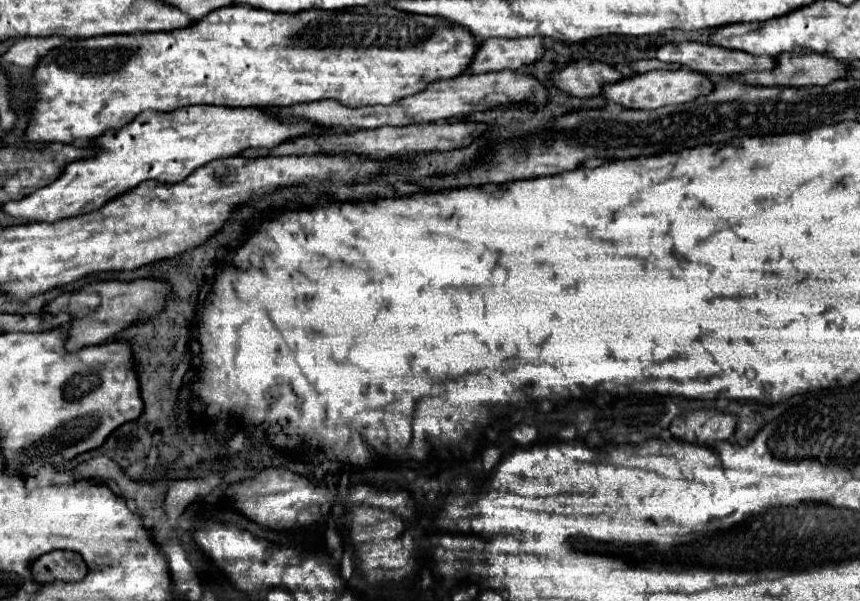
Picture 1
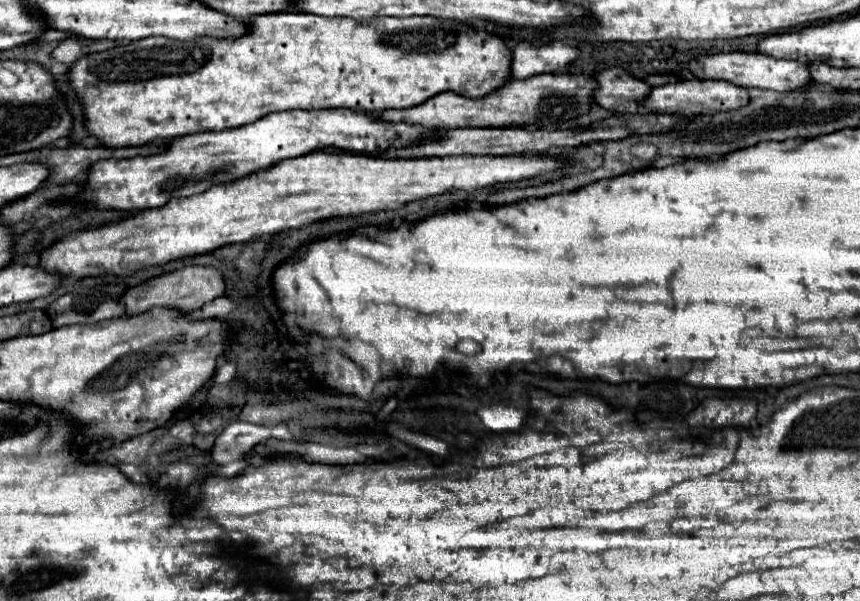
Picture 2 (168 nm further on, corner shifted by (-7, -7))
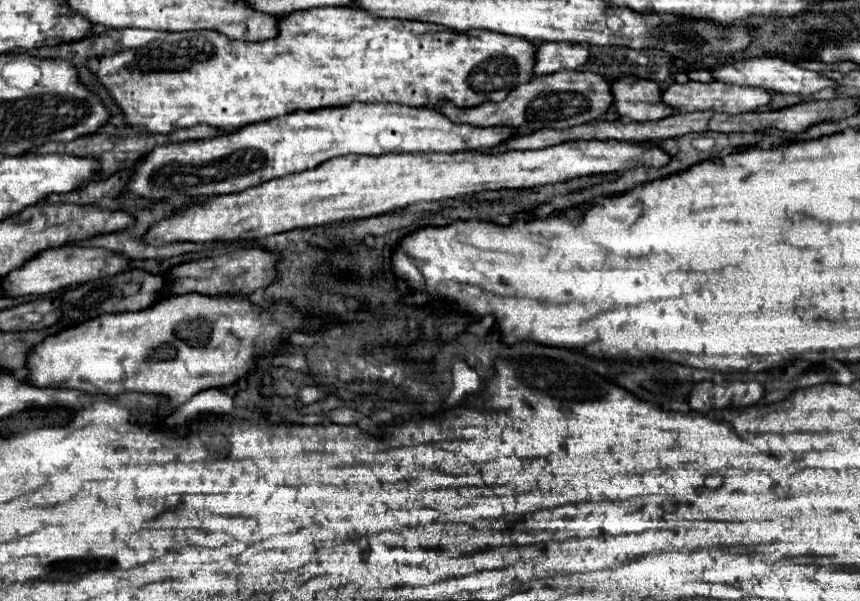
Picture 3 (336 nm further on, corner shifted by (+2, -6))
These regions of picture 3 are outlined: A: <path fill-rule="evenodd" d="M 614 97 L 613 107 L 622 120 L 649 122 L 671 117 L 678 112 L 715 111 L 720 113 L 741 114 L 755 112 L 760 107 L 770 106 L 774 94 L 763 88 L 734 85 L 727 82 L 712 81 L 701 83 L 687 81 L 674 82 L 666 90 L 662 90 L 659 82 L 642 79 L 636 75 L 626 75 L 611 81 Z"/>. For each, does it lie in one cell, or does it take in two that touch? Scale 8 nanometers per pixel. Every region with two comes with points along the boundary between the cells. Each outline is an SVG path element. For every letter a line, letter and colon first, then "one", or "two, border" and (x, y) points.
A: two, border (662, 90), (662, 100), (678, 111)

